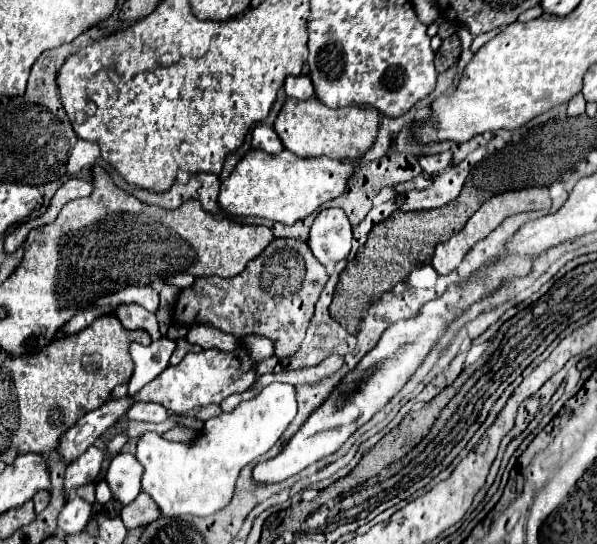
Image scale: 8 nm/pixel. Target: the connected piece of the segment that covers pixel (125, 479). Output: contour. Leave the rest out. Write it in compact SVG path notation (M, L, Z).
M118 453L106 471L106 481L112 489L112 495L122 505L128 505L134 501L134 497L140 493L140 479L142 479L142 465L132 453Z

